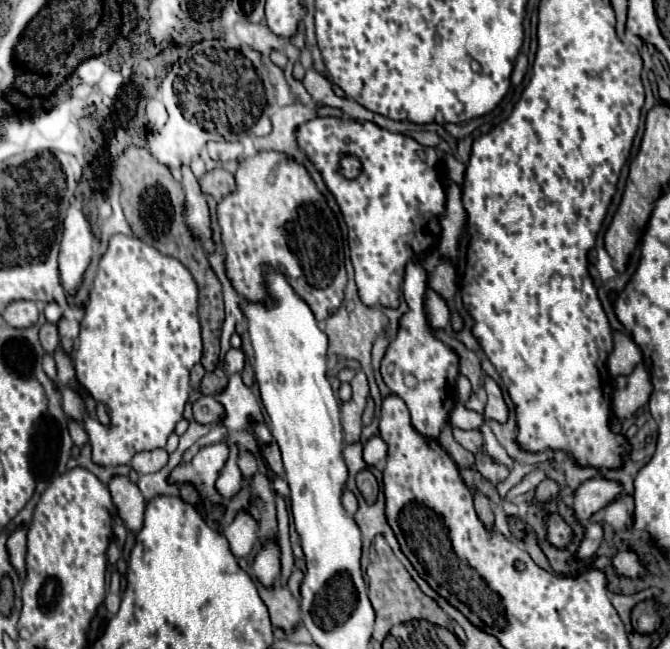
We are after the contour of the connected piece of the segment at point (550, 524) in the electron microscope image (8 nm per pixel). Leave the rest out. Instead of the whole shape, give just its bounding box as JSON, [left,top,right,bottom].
[545,513,573,549]

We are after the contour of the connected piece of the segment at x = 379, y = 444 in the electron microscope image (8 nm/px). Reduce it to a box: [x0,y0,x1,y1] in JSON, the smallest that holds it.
[363,437,387,467]

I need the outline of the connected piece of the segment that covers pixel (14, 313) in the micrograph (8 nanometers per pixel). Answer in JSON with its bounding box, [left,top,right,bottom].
[3,301,39,329]

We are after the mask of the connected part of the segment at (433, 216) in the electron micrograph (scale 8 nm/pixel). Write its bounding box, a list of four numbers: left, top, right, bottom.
[297,117,445,307]

